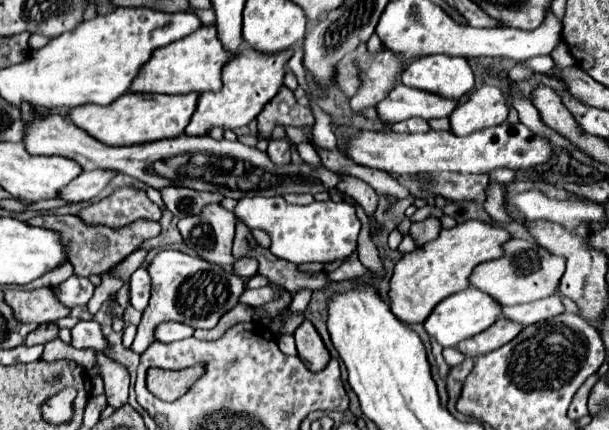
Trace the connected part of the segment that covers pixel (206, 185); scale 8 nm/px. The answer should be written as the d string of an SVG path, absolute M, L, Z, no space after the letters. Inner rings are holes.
M21 104L21 110L27 122L27 136L23 144L27 146L31 154L59 154L69 160L75 160L85 172L107 168L113 172L129 174L157 190L165 186L185 186L185 188L207 190L207 192L221 190L223 196L239 200L243 196L285 196L291 192L297 192L297 194L329 192L337 188L341 180L339 174L323 166L315 168L311 164L293 164L293 162L287 166L277 166L271 162L267 152L245 146L241 142L229 142L225 138L213 140L211 136L181 134L177 138L155 140L155 142L135 144L135 146L107 146L57 114L37 116L29 108L29 104ZM225 156L233 158L231 170L221 168L221 158ZM213 158L219 158L219 162L215 162Z

